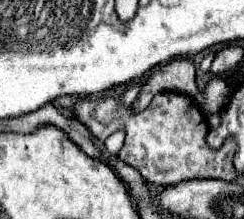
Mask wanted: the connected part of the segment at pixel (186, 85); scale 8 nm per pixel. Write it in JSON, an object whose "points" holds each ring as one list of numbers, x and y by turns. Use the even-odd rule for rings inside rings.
{"points":[[187,58,171,60,169,64,161,66,141,88,135,104,131,106,133,112,143,112,157,92,181,92,187,96,195,96,195,66]]}

